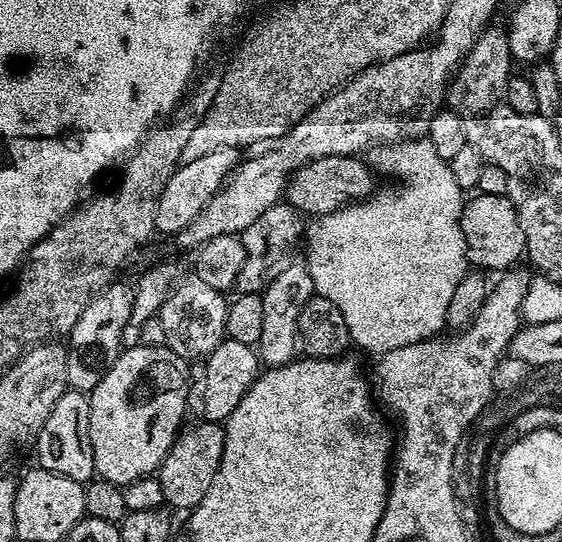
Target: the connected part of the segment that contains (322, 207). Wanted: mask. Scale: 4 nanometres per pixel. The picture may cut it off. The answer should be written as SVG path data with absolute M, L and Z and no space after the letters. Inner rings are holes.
M331 155L301 166L288 181L285 197L297 212L314 219L323 217L326 213L344 209L346 205L356 201L366 201L376 192L375 180L377 177L370 164L358 156Z

